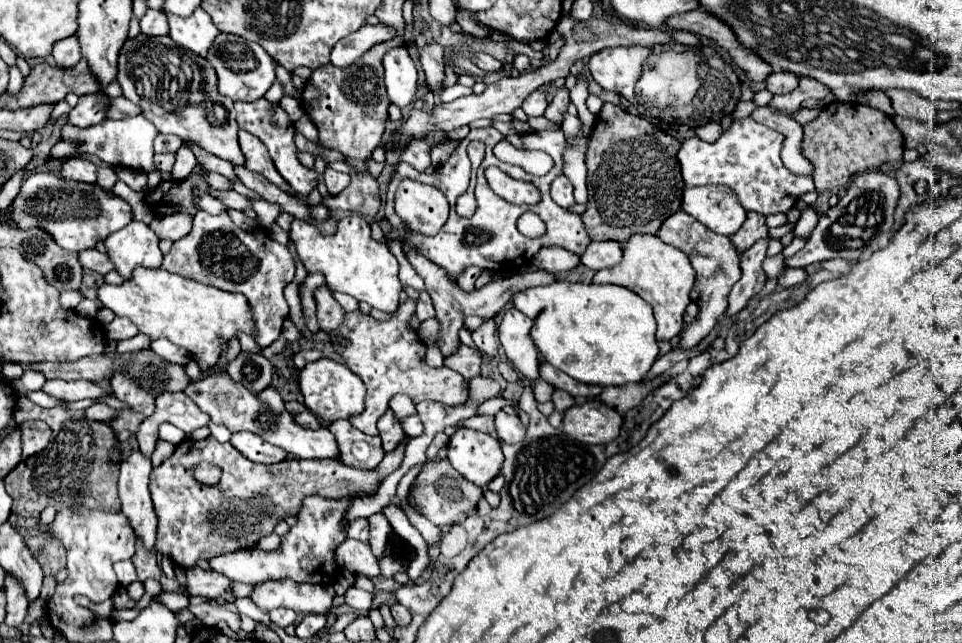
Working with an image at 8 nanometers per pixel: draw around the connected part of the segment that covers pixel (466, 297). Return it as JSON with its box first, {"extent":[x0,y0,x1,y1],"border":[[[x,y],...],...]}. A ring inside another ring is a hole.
{"extent":[380,223,558,355],"border":[[[380,223],[380,227],[382,227],[382,231],[384,231],[386,235],[396,237],[396,239],[402,243],[406,259],[408,259],[410,265],[416,269],[416,273],[424,279],[426,291],[428,291],[428,295],[432,297],[432,303],[434,303],[434,307],[436,307],[436,317],[438,317],[440,323],[442,323],[442,333],[440,333],[442,343],[440,343],[440,351],[442,351],[444,355],[450,355],[450,353],[460,345],[460,341],[458,341],[458,331],[464,327],[464,317],[466,317],[466,315],[482,315],[482,317],[486,317],[486,315],[498,315],[516,291],[526,289],[526,287],[536,287],[536,285],[550,285],[550,283],[554,283],[554,281],[558,281],[558,279],[556,279],[552,273],[548,273],[548,271],[526,271],[526,273],[518,273],[518,275],[512,275],[512,277],[506,277],[506,279],[500,279],[500,281],[492,281],[492,283],[488,283],[488,285],[484,285],[482,289],[476,289],[476,291],[472,291],[472,293],[464,293],[462,289],[458,289],[456,281],[452,281],[452,279],[446,275],[444,269],[440,269],[438,265],[434,265],[434,263],[430,263],[428,259],[424,259],[414,247],[406,247],[406,244],[402,242],[405,237],[403,233],[394,231],[388,223]]]}

